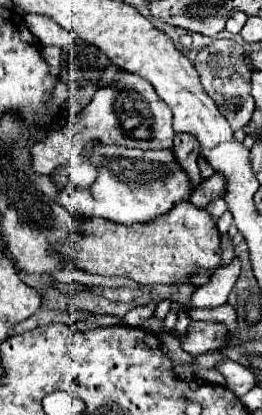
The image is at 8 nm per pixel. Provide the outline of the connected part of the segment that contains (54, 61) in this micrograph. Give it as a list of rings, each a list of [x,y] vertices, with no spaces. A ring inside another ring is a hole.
[[[42,47],[42,55],[44,55],[44,61],[48,61],[48,67],[54,69],[54,77],[60,75],[60,53],[62,49],[60,47]]]

